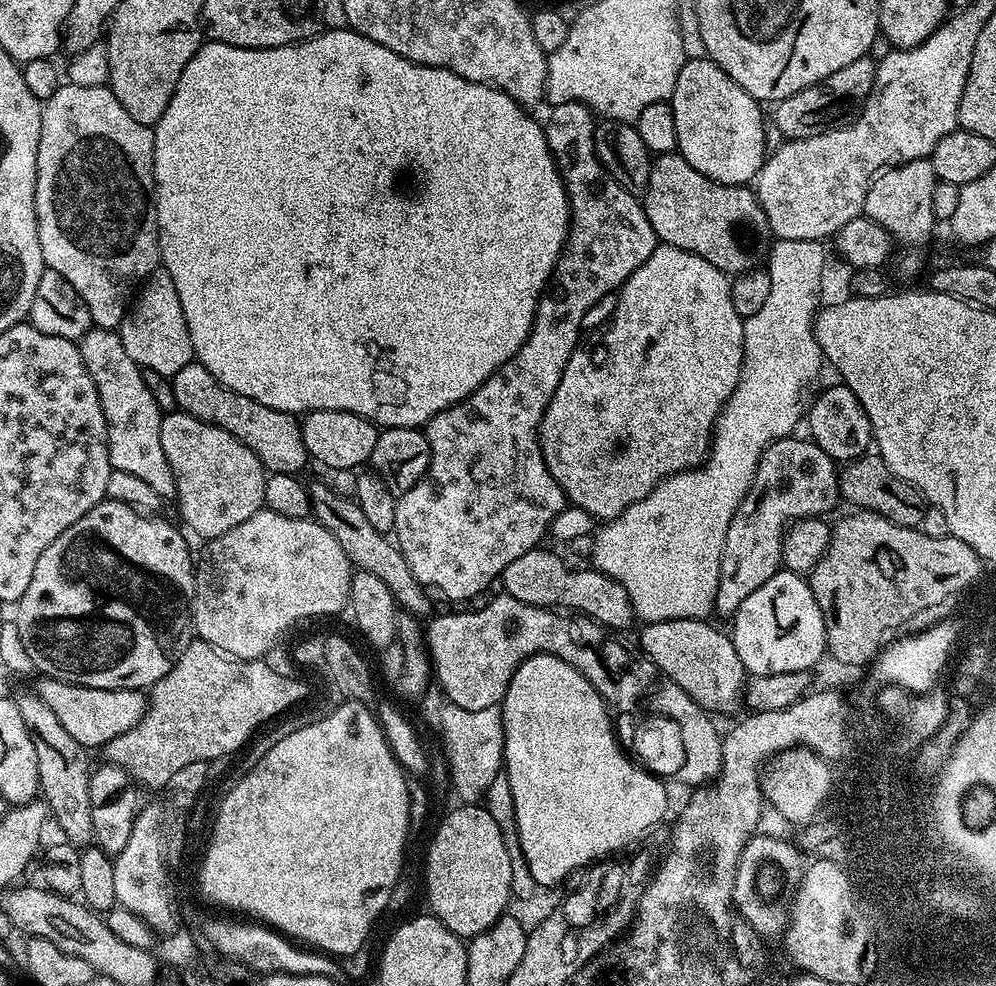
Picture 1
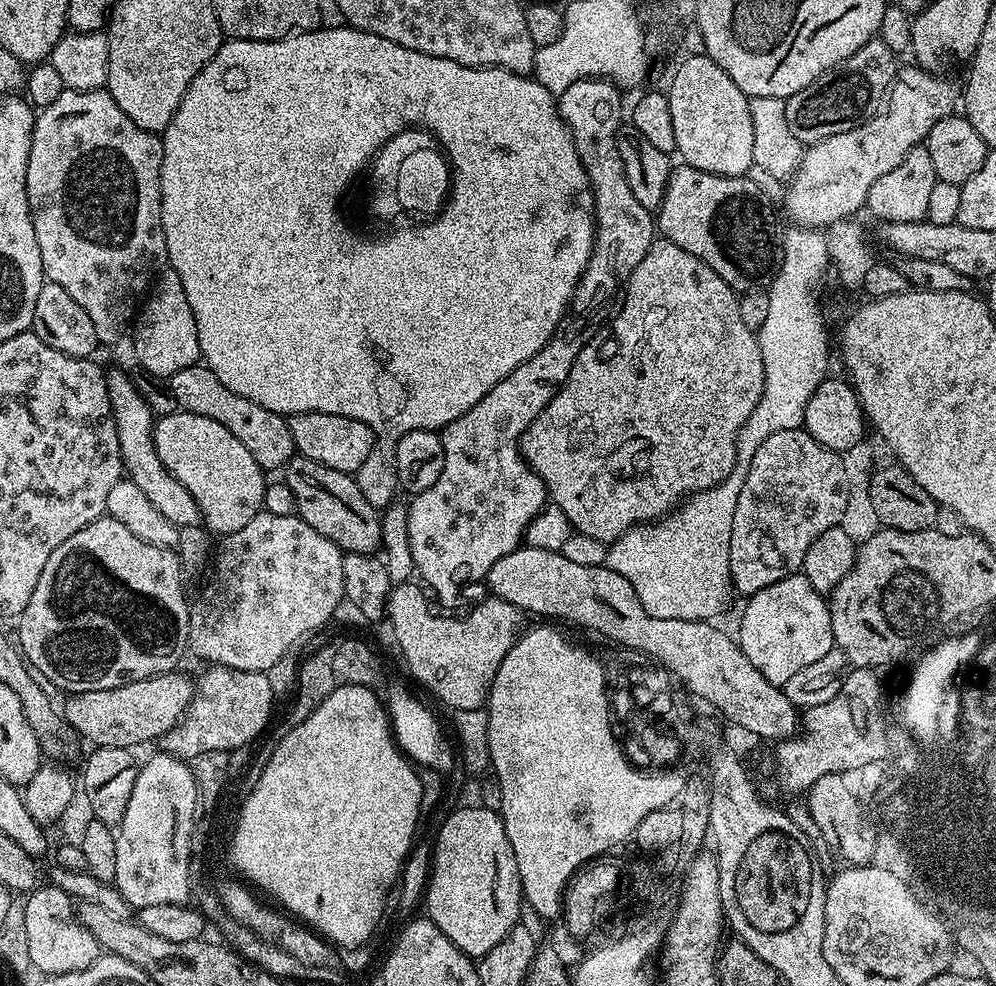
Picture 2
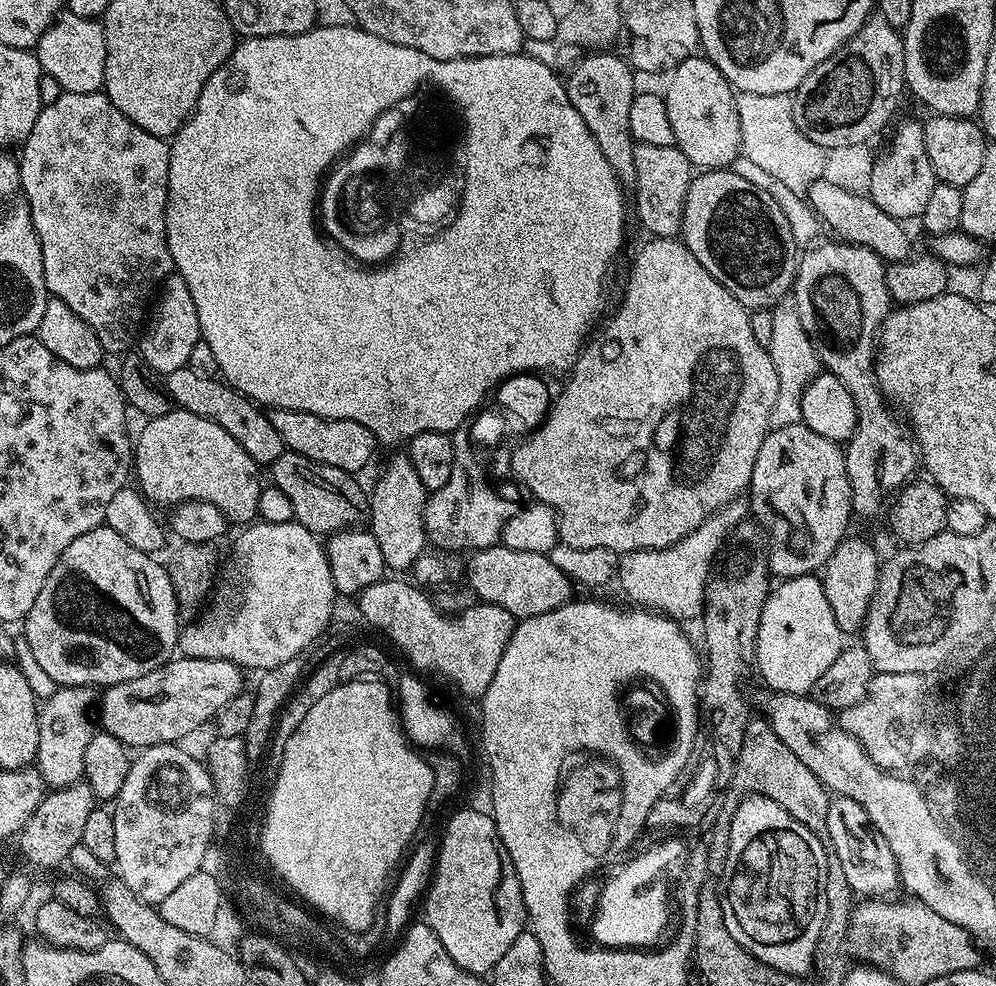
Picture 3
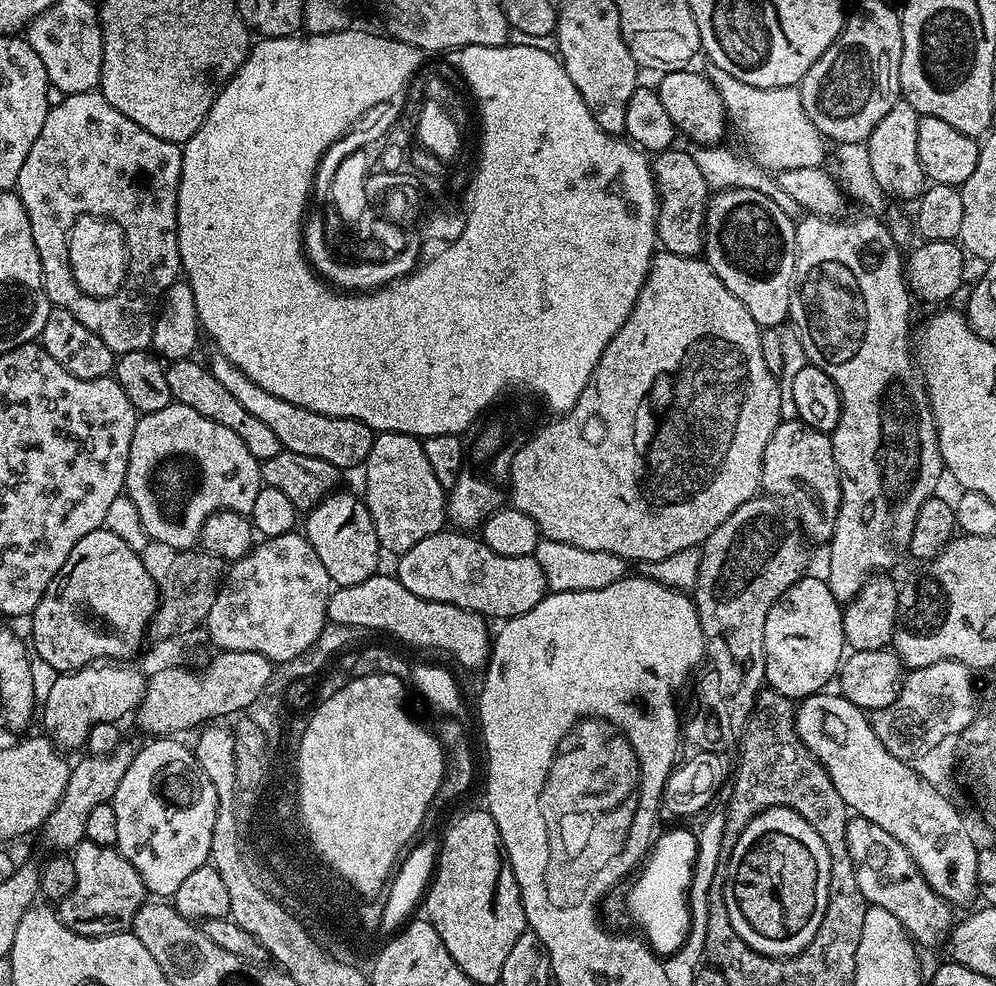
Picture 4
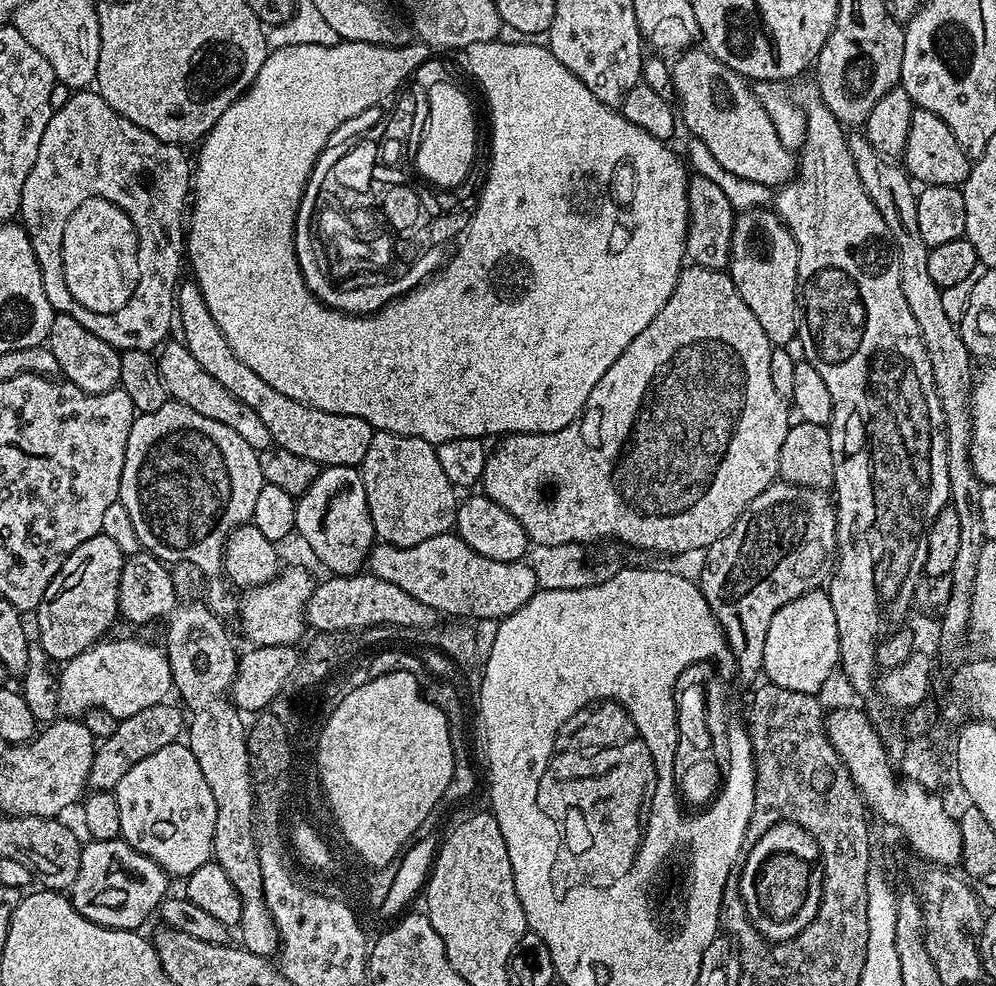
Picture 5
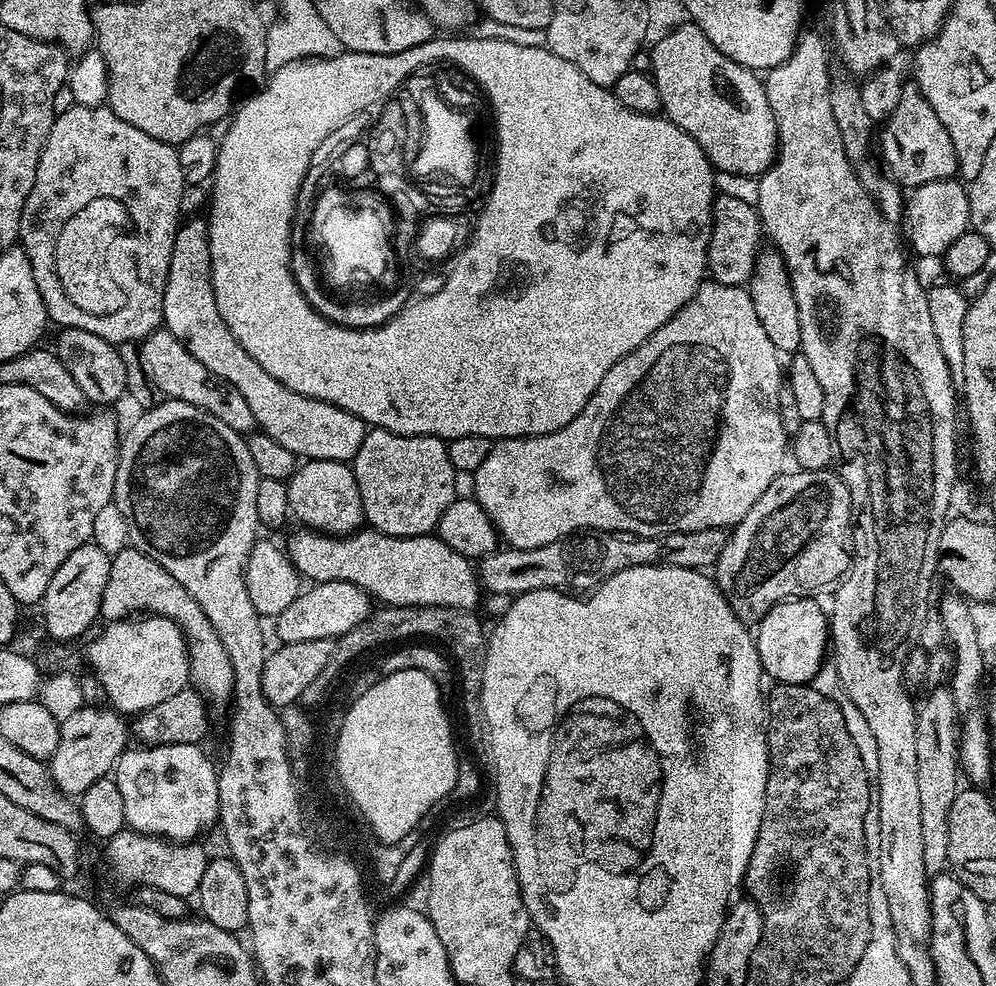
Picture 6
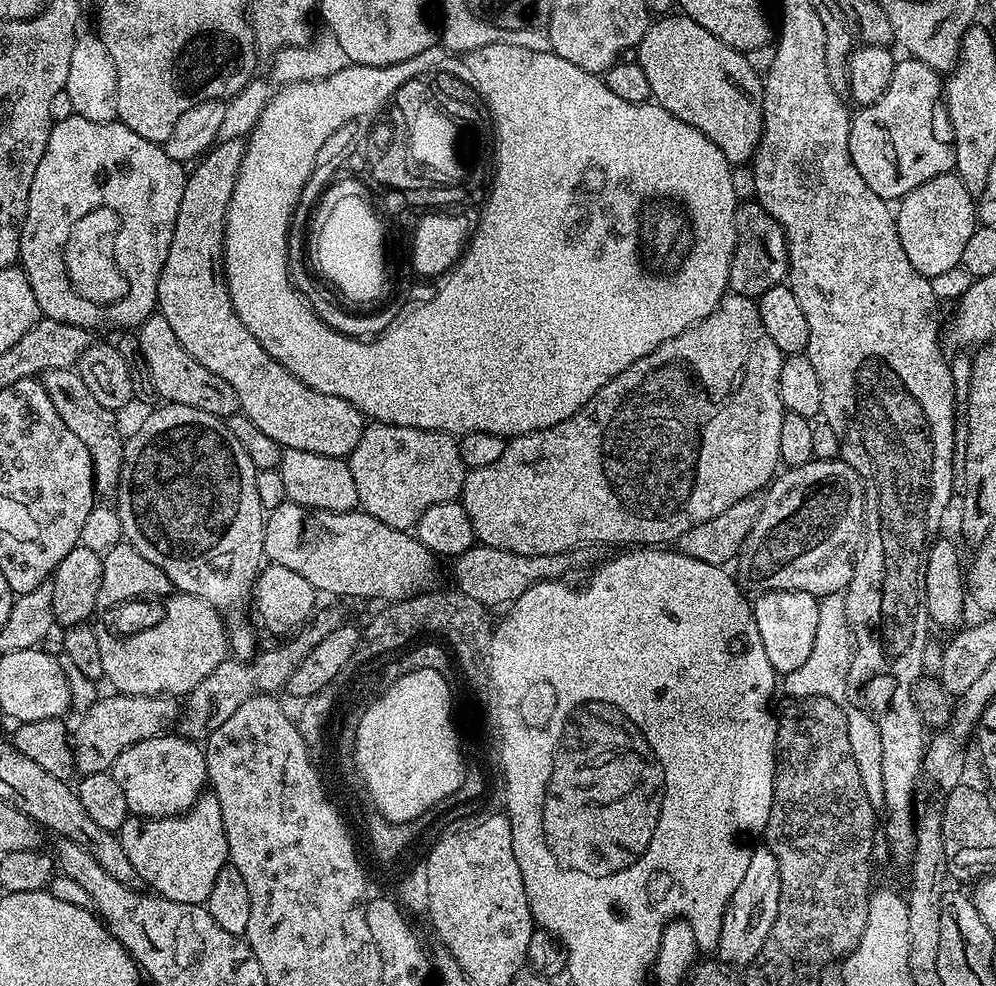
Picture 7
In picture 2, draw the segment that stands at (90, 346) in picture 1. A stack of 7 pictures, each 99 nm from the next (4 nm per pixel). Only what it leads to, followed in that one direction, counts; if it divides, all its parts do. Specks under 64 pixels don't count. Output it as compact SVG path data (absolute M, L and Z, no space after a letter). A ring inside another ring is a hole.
M109 371L107 377L110 406L118 430L120 458L124 463L127 479L132 480L134 486L142 490L142 494L146 494L149 502L166 517L166 522L170 522L175 528L200 524L198 502L194 502L190 490L186 490L186 486L182 486L178 478L171 476L166 466L162 466L162 458L158 458L152 437L154 413L150 406L146 406L142 394L138 394L131 375L127 371L125 373Z

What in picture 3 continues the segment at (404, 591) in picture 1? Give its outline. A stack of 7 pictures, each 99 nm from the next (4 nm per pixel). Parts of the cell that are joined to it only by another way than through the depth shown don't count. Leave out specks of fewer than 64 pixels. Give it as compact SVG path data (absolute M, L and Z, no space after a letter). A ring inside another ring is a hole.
M287 450L270 465L270 472L271 483L280 488L286 498L290 498L296 523L306 526L306 530L315 532L317 536L324 538L331 533L360 528L369 523L370 496L353 473L338 470L338 466L326 466L310 458L302 458L302 454Z

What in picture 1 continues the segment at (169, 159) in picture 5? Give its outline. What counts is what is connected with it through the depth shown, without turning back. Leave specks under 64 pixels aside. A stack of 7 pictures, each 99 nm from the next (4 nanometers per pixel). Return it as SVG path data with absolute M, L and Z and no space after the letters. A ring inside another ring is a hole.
M61 83L60 89L42 104L42 134L38 138L38 162L36 163L36 193L34 194L34 206L36 207L36 221L38 222L38 242L42 246L42 258L44 267L62 274L74 290L78 290L78 298L86 302L86 310L90 310L90 318L97 328L119 329L124 320L124 315L140 287L148 275L161 267L160 262L160 231L156 225L156 201L154 193L154 131L149 125L142 122L134 122L126 110L122 110L122 102L114 98L112 89L105 86L74 86Z

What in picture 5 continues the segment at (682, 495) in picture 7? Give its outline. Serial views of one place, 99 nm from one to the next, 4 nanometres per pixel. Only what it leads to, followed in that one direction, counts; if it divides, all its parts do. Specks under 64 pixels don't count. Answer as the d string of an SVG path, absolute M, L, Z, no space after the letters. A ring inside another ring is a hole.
M699 266L685 267L674 286L674 292L670 294L670 298L662 306L662 310L658 310L654 322L650 322L650 326L646 326L646 330L642 330L642 334L638 334L638 338L634 338L634 342L630 342L630 346L626 346L626 350L622 350L618 362L614 362L614 366L610 366L610 370L606 370L606 374L602 374L602 378L598 378L598 386L594 386L594 390L590 390L590 398L586 398L586 406L581 410L577 420L570 422L570 426L566 426L557 432L509 434L497 443L500 445L496 449L493 447L489 451L482 481L483 495L489 496L494 502L498 502L498 506L502 506L502 510L510 510L510 514L514 514L514 518L518 518L518 522L522 522L522 530L526 530L529 541L533 545L561 546L562 543L574 543L584 546L588 544L587 540L621 540L622 543L629 544L632 548L645 548L648 552L698 551L697 553L699 553L701 550L707 550L711 544L718 542L718 538L722 538L732 529L734 522L738 522L738 518L746 510L746 506L750 506L750 502L754 502L754 498L758 498L758 494L765 492L768 487L777 483L778 480L782 442L786 442L786 434L790 427L790 419L788 420L790 408L778 394L778 390L774 390L774 382L770 382L770 354L773 347L774 345L768 341L765 332L762 331L762 325L758 323L758 318L754 318L753 312L750 311L750 306L746 306L746 302L742 302L742 294L738 294L732 277L728 275L727 271Z

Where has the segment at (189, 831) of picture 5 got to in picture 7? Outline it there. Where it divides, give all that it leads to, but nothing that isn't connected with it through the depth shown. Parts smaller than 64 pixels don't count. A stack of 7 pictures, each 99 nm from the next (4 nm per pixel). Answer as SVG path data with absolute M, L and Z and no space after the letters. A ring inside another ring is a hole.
M179 734L146 738L122 750L114 775L122 786L122 794L126 794L129 813L134 816L179 816L192 807L208 784L204 748Z

